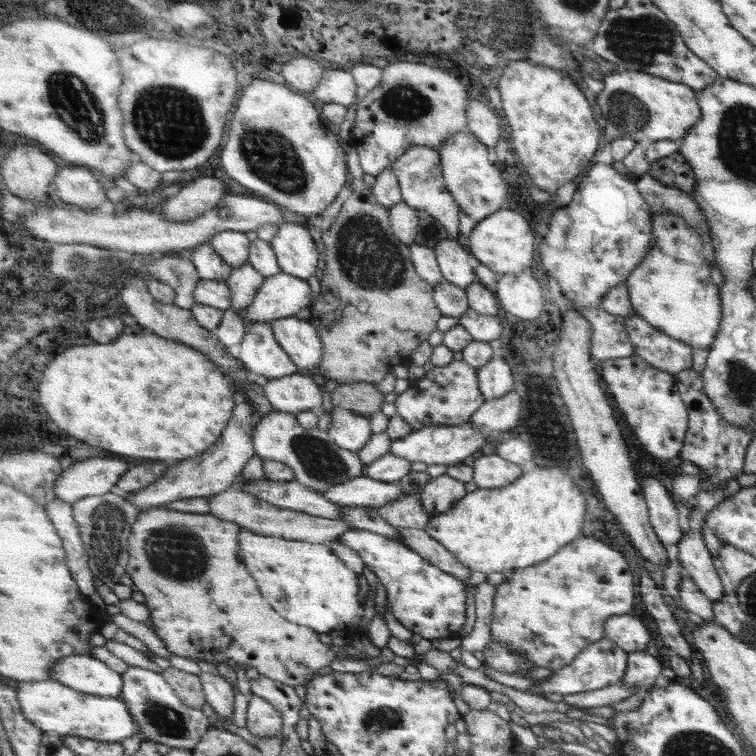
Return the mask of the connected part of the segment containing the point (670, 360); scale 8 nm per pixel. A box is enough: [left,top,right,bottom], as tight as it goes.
[625,316,693,376]

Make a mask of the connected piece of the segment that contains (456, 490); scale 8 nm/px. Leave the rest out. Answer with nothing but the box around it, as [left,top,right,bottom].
[421,474,467,516]

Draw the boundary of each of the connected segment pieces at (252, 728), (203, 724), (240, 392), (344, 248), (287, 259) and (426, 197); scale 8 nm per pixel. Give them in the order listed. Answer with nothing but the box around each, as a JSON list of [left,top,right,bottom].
[[247,694,285,736],[123,666,211,750],[125,368,259,510],[311,186,443,384],[271,222,319,282],[391,148,459,240]]

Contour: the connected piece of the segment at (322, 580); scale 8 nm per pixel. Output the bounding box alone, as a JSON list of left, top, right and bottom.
[239,530,363,640]

